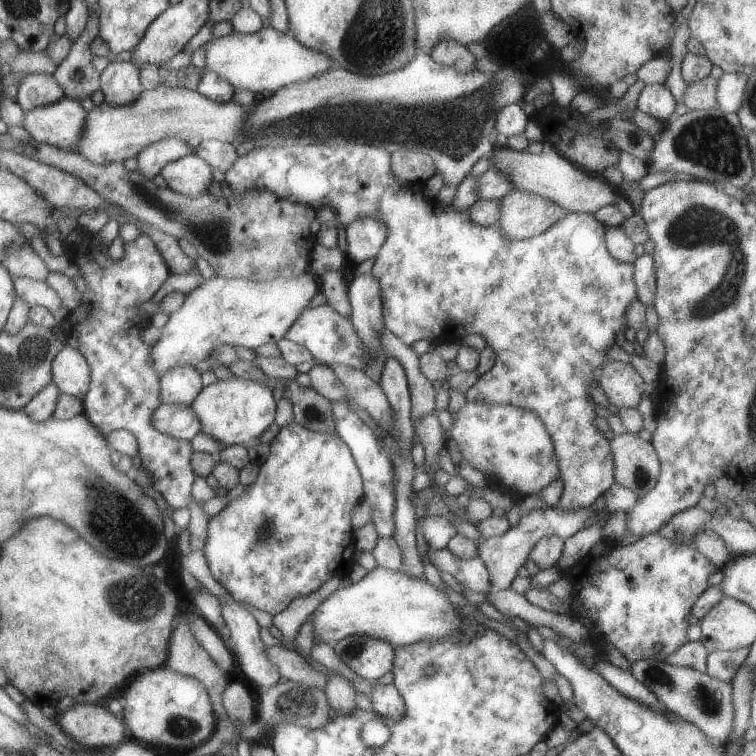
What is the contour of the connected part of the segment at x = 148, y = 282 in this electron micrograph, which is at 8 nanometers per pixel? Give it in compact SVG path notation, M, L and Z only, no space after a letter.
M87 233L86 236L80 244L65 247L67 257L80 268L87 289L83 292L80 305L71 310L67 320L60 324L68 336L68 345L78 350L90 365L91 381L89 390L82 398L83 413L104 435L116 429L126 429L134 434L138 442L141 469L152 478L152 486L156 492L164 497L168 506L174 511L178 508L188 508L193 499L190 494L192 484L197 476L191 465L193 450L190 441L172 438L158 432L152 426L151 416L163 403L160 400L161 378L154 372L150 345L142 340L143 329L150 325L150 321L148 318L142 318L144 312L138 308L144 302L152 300L154 294L160 290L160 286L171 276L171 270L154 241L144 233L132 242L123 243L124 255L119 260L113 260L108 255L109 246L102 244L98 236L94 236L92 240L89 240Z

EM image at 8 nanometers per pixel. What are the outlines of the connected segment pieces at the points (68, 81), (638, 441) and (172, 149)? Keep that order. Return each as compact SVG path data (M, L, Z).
M100 7L94 12L89 12L88 24L84 32L76 42L73 42L66 60L58 65L53 74L56 82L64 90L64 97L78 102L93 96L101 89L101 73L92 66L94 54L90 48L90 44L99 34L98 14L100 14Z
M634 433L616 435L609 442L616 483L639 496L654 490L661 467L654 445Z
M163 138L137 154L137 171L153 180L166 164L192 154L195 154L195 148L190 148L182 138Z

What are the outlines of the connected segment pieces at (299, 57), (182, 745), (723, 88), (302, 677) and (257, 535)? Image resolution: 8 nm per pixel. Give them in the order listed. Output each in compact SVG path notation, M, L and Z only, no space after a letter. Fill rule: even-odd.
M266 26L254 34L240 34L233 30L226 36L213 37L204 46L206 70L225 78L234 88L246 88L255 94L261 94L264 90L278 92L284 86L298 84L300 80L306 82L316 74L338 67L330 56L300 44L292 33L284 34Z
M166 665L136 674L122 689L126 726L138 741L170 750L188 750L204 744L216 732L217 717L210 695L197 678L183 675Z
M724 73L718 80L718 107L724 112L737 114L740 106L744 102L746 94L746 84L748 84L748 74Z
M276 644L266 647L266 656L270 664L278 668L284 680L296 681L310 688L320 688L322 692L325 692L328 686L328 676L314 670L298 651L288 650Z
M296 421L279 430L266 462L259 467L256 482L238 498L231 493L228 506L210 517L203 551L212 576L234 600L275 615L286 610L294 598L317 591L334 575L350 574L357 553L351 520L354 508L364 499L363 480L350 448L338 433L312 432Z

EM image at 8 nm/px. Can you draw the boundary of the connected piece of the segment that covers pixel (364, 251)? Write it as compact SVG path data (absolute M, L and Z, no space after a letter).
M358 218L345 227L347 234L347 256L349 260L361 264L376 257L386 240L386 224L376 218Z

